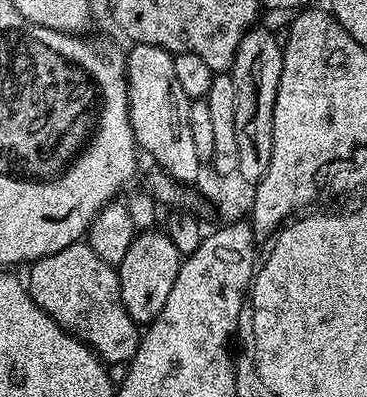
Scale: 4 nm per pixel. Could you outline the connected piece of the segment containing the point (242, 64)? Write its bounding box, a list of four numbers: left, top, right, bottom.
[229,25,283,184]

